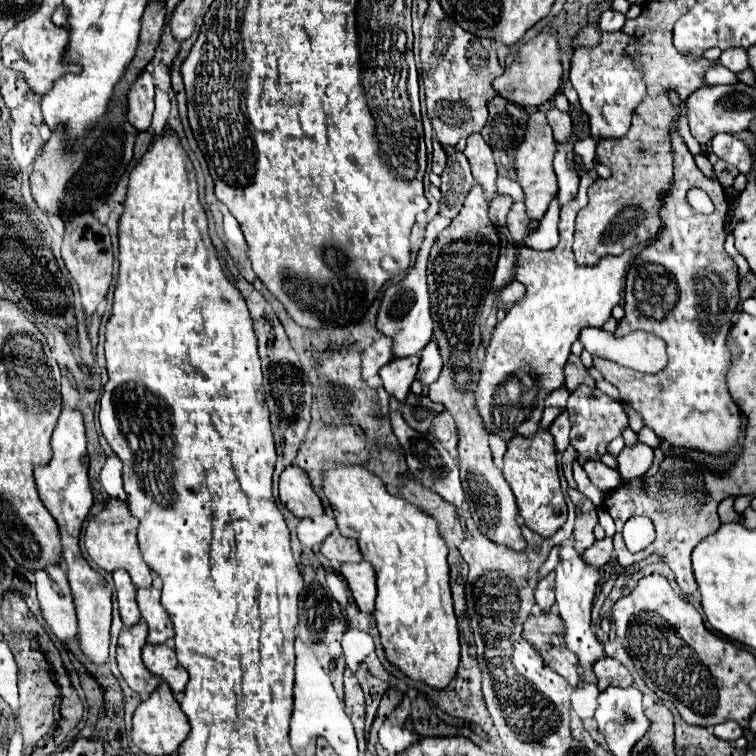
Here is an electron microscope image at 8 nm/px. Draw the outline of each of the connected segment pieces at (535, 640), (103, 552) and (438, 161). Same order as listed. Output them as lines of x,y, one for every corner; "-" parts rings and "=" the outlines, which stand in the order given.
542,612
538,616
528,616
522,636
536,648
548,668
558,672
568,684
578,686
580,664
576,660
576,654
564,648
564,622
558,614
=
108,498
104,508
88,520
86,534
84,534
84,546
88,550
88,556
106,572
112,572
116,568
124,568
130,576
136,588
150,588
152,586
152,570
142,560
142,554
136,544
136,532
138,532
138,520
132,516
128,502
120,498
=
436,140
436,142
434,142
434,152
432,152
432,172
440,176
442,170
444,170
444,166
446,166
446,162
448,162
448,156
446,156
446,152
442,150
440,142

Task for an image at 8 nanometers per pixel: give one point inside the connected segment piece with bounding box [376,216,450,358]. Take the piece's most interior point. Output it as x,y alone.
404,315

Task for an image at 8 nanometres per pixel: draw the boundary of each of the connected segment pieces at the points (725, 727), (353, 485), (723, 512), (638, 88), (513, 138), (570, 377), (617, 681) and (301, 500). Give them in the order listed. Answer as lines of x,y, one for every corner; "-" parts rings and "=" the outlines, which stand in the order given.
736,722
716,724
716,726
712,728
712,732
714,732
720,740
724,740
724,742
734,742
734,740
738,740
738,738
742,736
742,728
740,728
=
326,460
322,472
322,490
334,510
334,518
338,522
342,536
356,538
360,544
364,560
360,564
344,564
340,572
346,578
352,590
352,598
362,612
370,612
376,600
374,616
388,662
396,664
412,680
422,680
434,688
448,686
460,662
460,644
458,644
456,616
452,610
450,576
446,562
448,548
438,532
436,520
432,520
432,516
428,516
426,512
420,512
420,508
416,508
402,496
388,494
384,482
374,472
368,472
368,468
362,468
362,464
342,464
=
728,497
724,499
718,506
718,515
721,523
739,522
740,515
734,510
735,497
=
600,32
598,46
578,46
572,54
568,78
580,96
584,112
590,118
590,130
596,142
602,138
624,136
630,128
632,112
638,108
640,100
646,98
644,72
634,62
634,58
624,52
628,44
636,44
636,40
624,32
=
500,96
490,100
488,112
488,122
480,132
482,138
498,154
514,152
514,148
524,140
528,112
514,102
506,102
504,108
500,108
=
570,356
566,362
566,388
572,392
574,388
578,388
580,384
592,384
592,378
588,376
588,372
582,368
582,360
578,356
=
604,658
604,660
598,660
594,664
594,672
596,672
596,678
598,678
598,688
600,690
606,690
608,686
630,686
632,684
632,676
630,672
616,660
612,658
=
288,466
280,474
280,502
296,518
316,518
324,514
322,502
314,494
306,472
298,466

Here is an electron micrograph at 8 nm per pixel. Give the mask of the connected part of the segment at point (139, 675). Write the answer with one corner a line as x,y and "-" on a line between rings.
140,620
136,626
122,628
118,638
118,648
116,648
120,674
126,680
126,684
132,690
136,690
140,696
148,696
162,682
160,676
152,676
152,672
144,668
144,662
140,656
140,650
146,644
146,632
148,632
148,626
144,624
144,620

